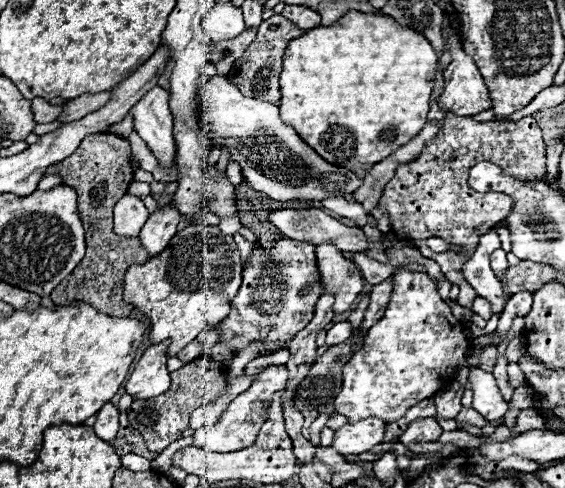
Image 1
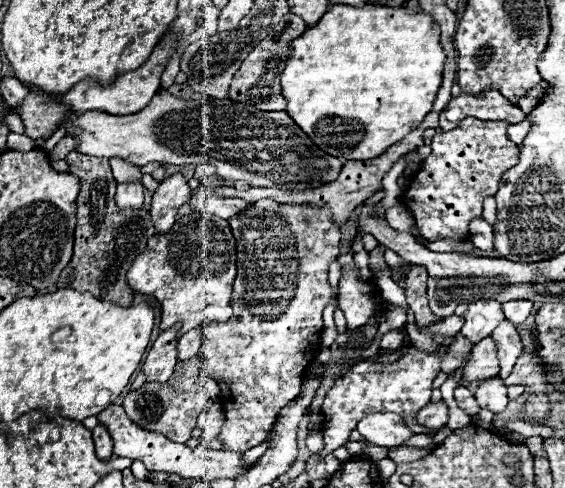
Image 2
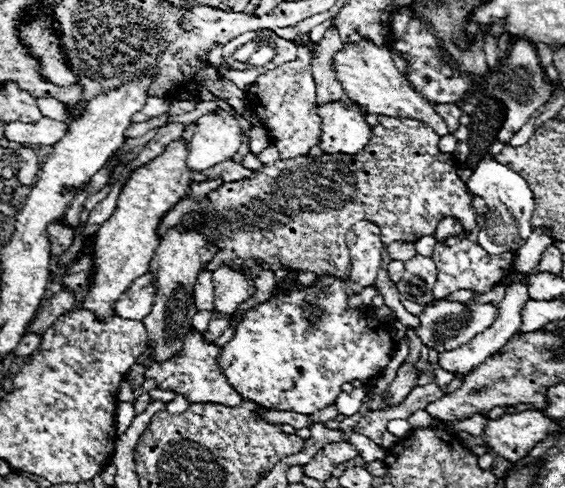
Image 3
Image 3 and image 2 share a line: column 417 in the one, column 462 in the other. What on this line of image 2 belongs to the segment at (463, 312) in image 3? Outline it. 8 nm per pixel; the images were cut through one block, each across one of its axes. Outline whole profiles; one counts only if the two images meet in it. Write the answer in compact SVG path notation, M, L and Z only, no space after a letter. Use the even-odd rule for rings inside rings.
M496 300L470 302L468 310L464 312L464 320L466 322L460 332L476 344L482 338L488 338L492 334L492 330L504 320L502 304Z

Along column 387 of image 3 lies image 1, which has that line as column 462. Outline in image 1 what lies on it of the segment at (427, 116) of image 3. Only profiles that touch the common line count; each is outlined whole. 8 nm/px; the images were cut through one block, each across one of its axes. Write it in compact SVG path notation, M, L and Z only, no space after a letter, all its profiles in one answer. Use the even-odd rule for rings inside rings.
M448 26L446 40L450 46L452 62L444 70L446 88L444 94L438 98L438 104L446 112L462 114L462 116L474 116L482 110L490 108L490 96L488 88L476 68L476 62L462 50L460 38Z

